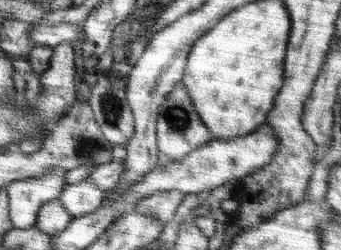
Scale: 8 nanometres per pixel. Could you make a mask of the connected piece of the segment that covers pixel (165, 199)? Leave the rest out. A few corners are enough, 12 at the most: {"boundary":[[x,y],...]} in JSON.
{"boundary":[[164,190],[140,199],[134,211],[152,215],[164,227],[185,196]]}

